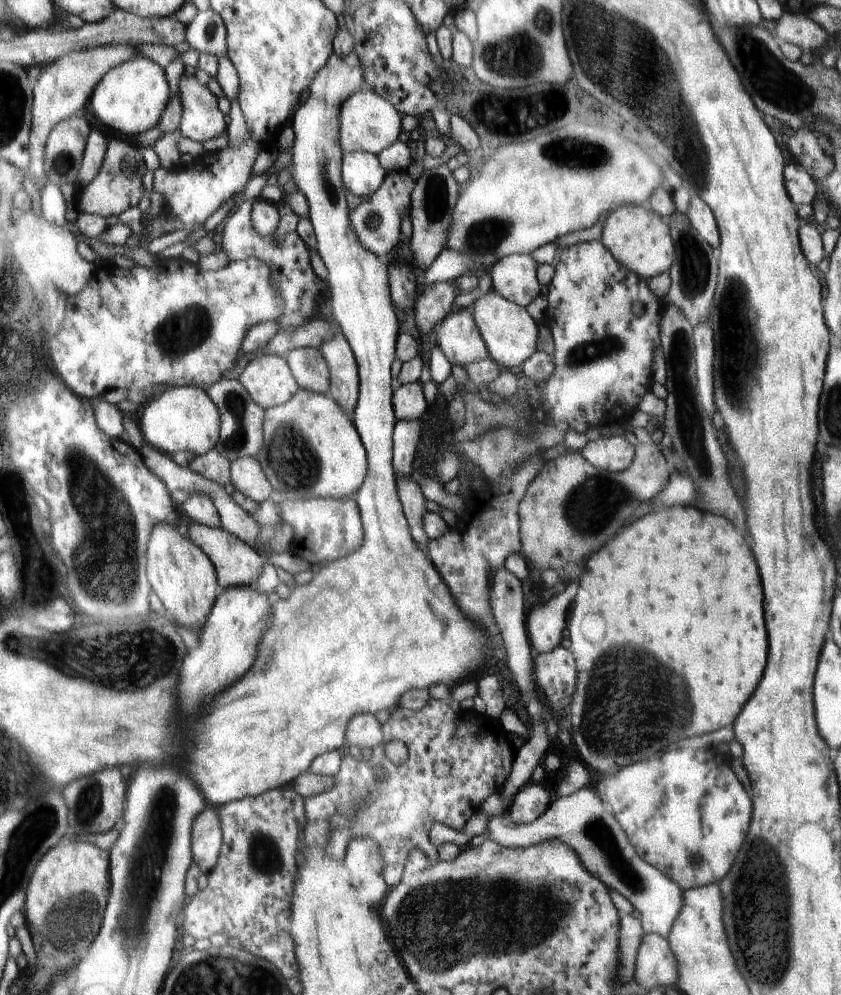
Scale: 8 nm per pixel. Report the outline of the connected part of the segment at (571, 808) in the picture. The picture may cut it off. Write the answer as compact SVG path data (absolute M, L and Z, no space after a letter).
M583 788L550 802L548 810L530 824L516 824L507 813L487 820L486 838L511 849L533 849L546 839L556 839L577 852L584 868L631 902L640 912L644 934L668 937L682 914L686 892L665 873L648 864L628 840L627 833L593 788Z

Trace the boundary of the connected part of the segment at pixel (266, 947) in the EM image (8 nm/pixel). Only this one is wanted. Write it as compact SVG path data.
M291 786L271 789L262 795L232 801L219 807L219 815L225 834L225 843L219 858L218 866L208 875L210 884L206 890L199 890L185 908L186 928L194 938L212 938L216 934L224 934L228 938L240 938L242 946L254 956L272 960L276 970L282 972L284 978L298 976L298 964L294 958L294 940L288 934L290 930L290 896L294 890L294 874L296 874L296 840L300 834L298 820L304 818L302 796Z

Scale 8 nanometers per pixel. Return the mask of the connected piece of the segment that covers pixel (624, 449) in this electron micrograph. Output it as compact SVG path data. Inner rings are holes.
M622 433L607 438L588 441L581 455L596 468L622 472L634 462L634 446L626 442Z

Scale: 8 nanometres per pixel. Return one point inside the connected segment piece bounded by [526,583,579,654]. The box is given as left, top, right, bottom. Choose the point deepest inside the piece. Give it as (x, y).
(545, 622)

